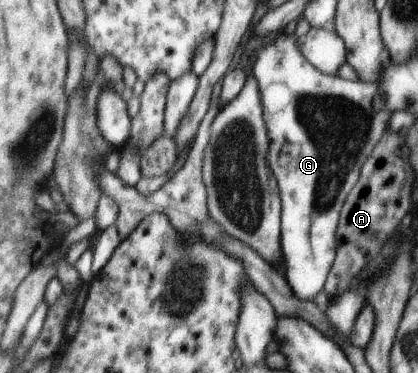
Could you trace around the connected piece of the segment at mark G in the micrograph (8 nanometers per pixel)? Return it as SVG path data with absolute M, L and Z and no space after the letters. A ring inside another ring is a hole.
M281 31L272 39L272 42L253 52L256 52L256 60L251 72L256 77L262 91L264 116L270 130L270 166L271 169L274 169L275 181L277 182L279 195L281 195L281 255L287 257L285 279L287 279L287 283L289 283L289 287L291 287L291 291L297 299L311 299L313 295L317 295L321 291L321 287L325 283L325 277L328 276L329 267L331 267L331 263L334 263L333 249L336 248L334 238L336 237L338 217L341 215L342 205L345 203L351 188L357 183L358 177L361 175L362 165L366 163L367 157L370 156L375 144L378 143L382 133L385 132L391 112L384 107L385 102L379 93L377 82L365 83L361 80L352 82L321 73L302 56L300 49L295 49L295 36L293 34L286 34Z

